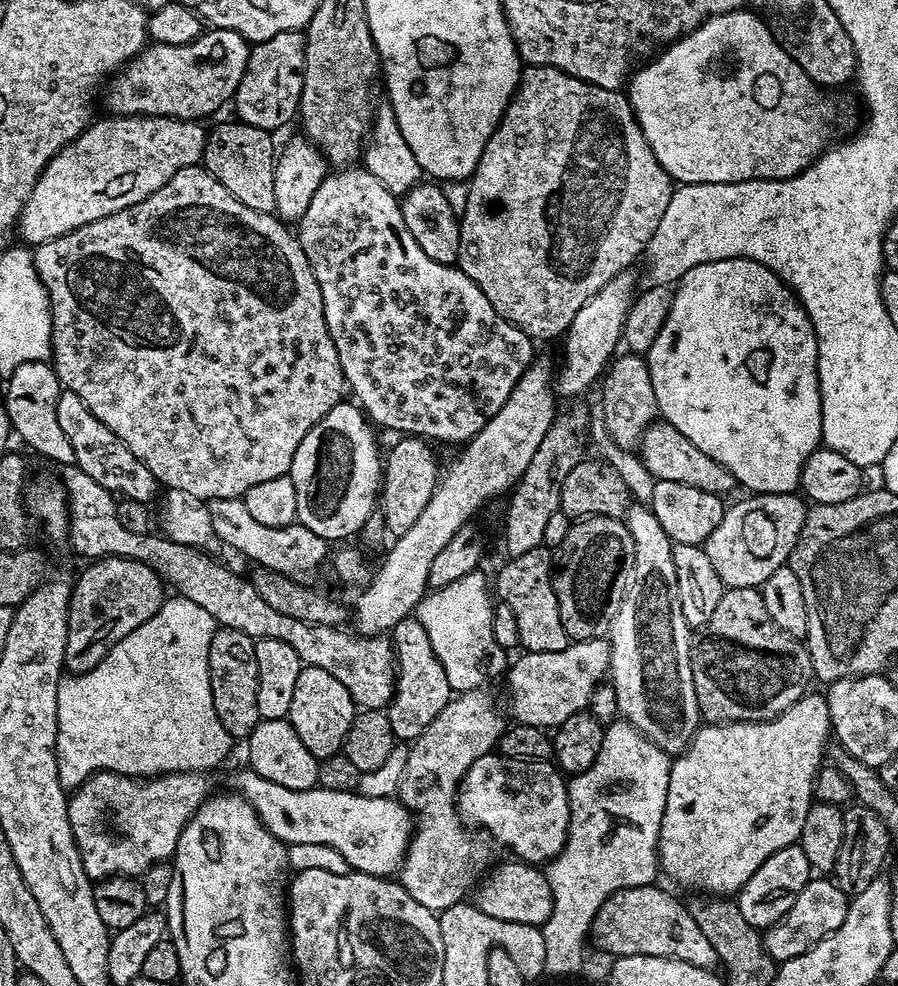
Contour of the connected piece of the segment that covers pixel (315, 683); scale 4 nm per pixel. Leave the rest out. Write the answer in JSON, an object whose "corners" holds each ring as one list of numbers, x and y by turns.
{"corners":[[304,666,298,674,298,683,294,685,294,698,290,702,286,719,297,731,310,754,321,761,343,749,344,739,357,711,358,705,350,698,350,690,346,690,346,686,342,686,334,674]]}

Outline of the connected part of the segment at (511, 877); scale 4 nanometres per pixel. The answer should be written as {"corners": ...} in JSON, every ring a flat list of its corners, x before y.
{"corners":[[521,860,497,863,478,883,472,900,484,914,512,926,541,927,553,912,553,891,547,873,537,865]]}

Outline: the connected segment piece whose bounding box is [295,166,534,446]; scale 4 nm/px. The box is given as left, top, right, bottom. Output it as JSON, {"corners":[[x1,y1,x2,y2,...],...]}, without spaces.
{"corners":[[344,166,339,170,329,171,324,177,322,186,314,194,310,206,306,206,306,214,298,221,295,229,296,239,299,240,310,266,314,270,314,278,318,282,318,290,322,290,322,306,326,326,330,330,330,338,334,342,334,350,338,350,338,362,344,371,345,385,356,397,355,403,362,409,365,417,373,425,381,424,396,434,407,434,427,438,429,441,445,440,448,444,463,445,506,406,506,398,514,390,514,386,522,378,525,370,534,363,532,347,534,341,522,329,515,328,513,324,496,315,494,306,490,306,490,298,478,290,478,286,468,277,459,266,434,262,434,258,426,258,422,246,414,242,414,234,406,230,406,218,402,218,400,200,374,174,370,174,362,166]]}

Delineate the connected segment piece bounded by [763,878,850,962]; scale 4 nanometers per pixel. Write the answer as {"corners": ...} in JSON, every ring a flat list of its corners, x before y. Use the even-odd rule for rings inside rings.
{"corners":[[813,878,794,898,794,906,790,906,788,913,779,922,772,925,763,933,764,945,772,959,783,962,794,958,798,954,806,954,822,938,826,938,838,926,842,926,842,921,846,918,848,901,850,897,844,893,832,878]]}

